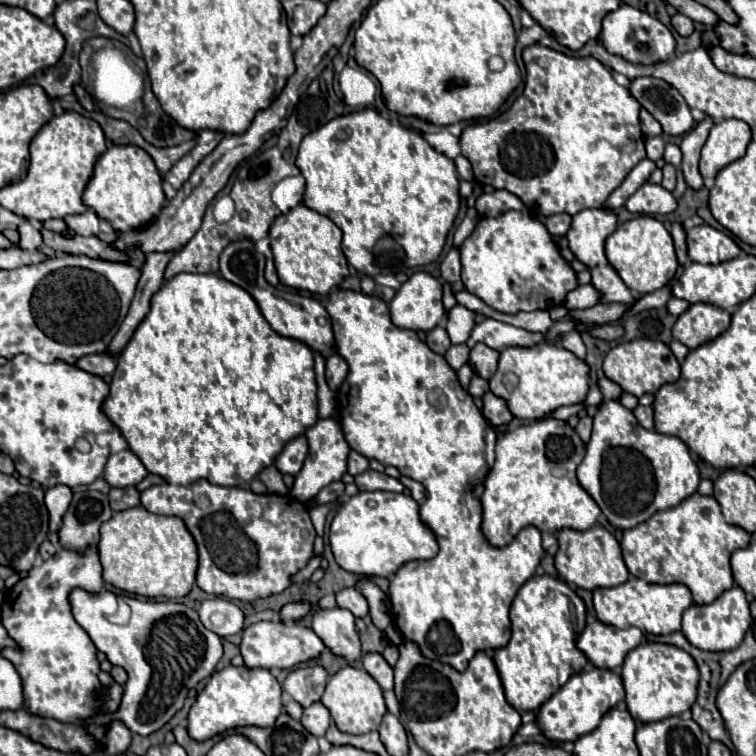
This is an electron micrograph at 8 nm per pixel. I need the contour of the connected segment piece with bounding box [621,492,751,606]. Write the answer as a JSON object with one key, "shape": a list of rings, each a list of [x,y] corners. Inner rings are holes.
{"shape":[[[693,494],[685,498],[679,506],[653,514],[653,518],[637,524],[631,530],[623,532],[621,548],[623,560],[629,572],[645,582],[653,584],[685,584],[695,604],[709,604],[721,592],[729,590],[733,582],[731,574],[731,552],[745,548],[751,540],[751,534],[741,526],[727,524],[721,506],[713,496]]]}

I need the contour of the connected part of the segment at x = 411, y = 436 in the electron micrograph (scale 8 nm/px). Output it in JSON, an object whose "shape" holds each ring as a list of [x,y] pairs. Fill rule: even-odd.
{"shape":[[[333,290],[329,300],[327,300],[327,312],[331,314],[333,318],[333,332],[335,332],[335,344],[337,344],[337,352],[347,360],[349,364],[349,374],[345,378],[345,382],[341,384],[339,392],[337,392],[337,400],[339,400],[339,418],[341,418],[341,426],[345,430],[345,438],[351,446],[351,450],[359,452],[361,456],[365,458],[373,458],[377,462],[381,462],[383,466],[395,466],[401,474],[421,482],[427,490],[427,496],[425,496],[425,502],[421,504],[421,520],[433,530],[437,542],[439,542],[439,554],[431,560],[411,560],[407,564],[403,564],[397,574],[393,576],[391,584],[389,584],[389,600],[391,600],[391,614],[393,614],[393,622],[397,624],[397,628],[403,632],[403,636],[407,640],[413,640],[419,644],[421,652],[427,656],[427,658],[433,658],[433,660],[439,660],[439,662],[445,662],[449,666],[453,666],[455,670],[463,672],[469,664],[469,660],[473,658],[473,654],[477,650],[497,650],[497,648],[503,648],[507,646],[509,638],[511,638],[511,622],[509,622],[509,606],[517,594],[517,590],[535,574],[535,568],[539,566],[545,550],[541,546],[541,532],[535,528],[535,526],[527,526],[523,528],[515,540],[503,548],[497,548],[497,546],[491,546],[487,540],[485,540],[485,534],[481,530],[481,522],[483,522],[483,506],[479,502],[479,498],[475,498],[473,490],[477,484],[483,482],[483,474],[487,474],[491,468],[491,464],[495,462],[495,442],[497,442],[497,434],[495,430],[487,424],[487,420],[483,418],[481,410],[475,406],[473,398],[459,386],[457,382],[457,376],[455,376],[455,370],[445,362],[443,356],[435,354],[413,330],[403,330],[403,328],[397,328],[393,322],[391,322],[391,316],[389,316],[389,306],[377,298],[377,296],[367,296],[367,294],[361,294],[361,292],[355,292],[355,290]],[[475,618],[479,618],[479,638],[457,638],[457,632],[461,628],[461,632],[467,632],[467,630],[473,630],[473,624],[475,624]]]}

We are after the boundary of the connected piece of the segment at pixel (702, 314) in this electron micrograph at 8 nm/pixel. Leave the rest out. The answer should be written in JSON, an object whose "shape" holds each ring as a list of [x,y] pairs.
{"shape":[[[691,304],[675,322],[673,338],[685,344],[689,350],[719,336],[731,322],[731,314],[725,308],[713,304]]]}

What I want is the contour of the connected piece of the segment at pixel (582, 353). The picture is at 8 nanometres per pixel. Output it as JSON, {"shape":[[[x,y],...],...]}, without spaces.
{"shape":[[[572,331],[569,333],[561,333],[559,336],[560,346],[573,352],[575,356],[586,359],[586,347],[582,341],[580,333],[577,331]]]}

